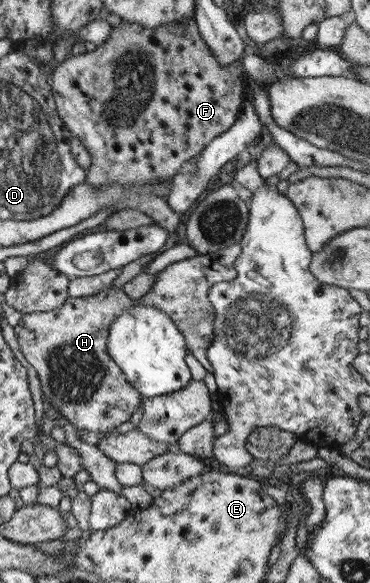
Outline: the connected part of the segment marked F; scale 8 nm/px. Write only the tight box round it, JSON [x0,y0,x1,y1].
[51,19,249,192]

